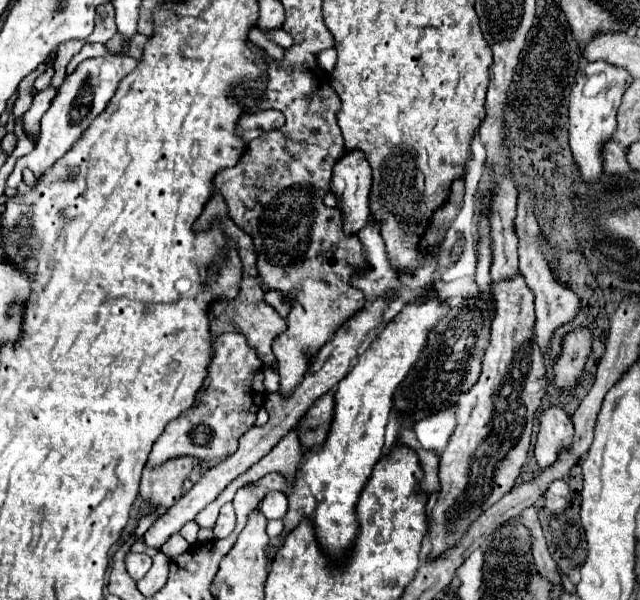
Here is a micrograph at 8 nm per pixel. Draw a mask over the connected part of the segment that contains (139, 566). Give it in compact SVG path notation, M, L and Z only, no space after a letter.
M128 553L126 567L128 567L128 573L132 575L132 579L140 581L152 567L152 559L146 553Z

